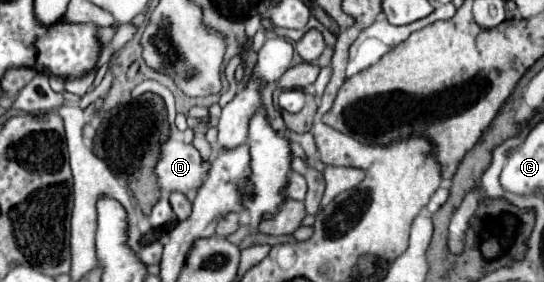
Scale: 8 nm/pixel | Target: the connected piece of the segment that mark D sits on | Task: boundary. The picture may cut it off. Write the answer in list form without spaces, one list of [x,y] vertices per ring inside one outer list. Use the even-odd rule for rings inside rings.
[[[183,132],[180,133],[182,139],[178,139],[178,135],[169,135],[160,145],[160,157],[154,167],[158,189],[164,193],[196,191],[210,167],[210,163],[202,161],[200,153],[193,146],[184,143]]]

